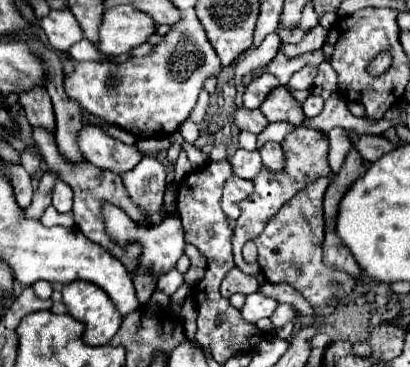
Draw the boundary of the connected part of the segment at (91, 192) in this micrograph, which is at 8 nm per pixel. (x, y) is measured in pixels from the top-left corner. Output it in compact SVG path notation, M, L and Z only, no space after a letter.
M40 126L40 128L32 128L32 140L34 140L34 144L36 144L36 148L38 148L42 160L48 164L48 168L54 170L62 180L66 180L66 182L70 184L70 188L74 190L74 208L72 208L72 214L74 214L76 228L78 228L86 238L90 238L92 242L104 246L112 256L116 256L116 258L126 266L128 272L132 272L132 270L134 270L134 264L136 264L134 258L140 256L140 250L142 250L142 248L140 248L138 244L132 244L132 246L128 246L126 250L118 248L114 242L110 242L110 236L104 232L104 222L102 222L102 218L100 218L102 200L108 200L108 202L120 206L120 208L122 208L130 218L134 218L136 222L142 222L142 224L146 222L144 214L138 210L138 206L130 200L128 192L124 190L120 176L118 176L118 174L110 174L110 170L98 170L98 166L90 166L90 162L86 162L86 160L84 160L84 162L68 162L68 160L60 154L58 144L54 142L54 132L50 132L50 130L42 128L42 126Z

